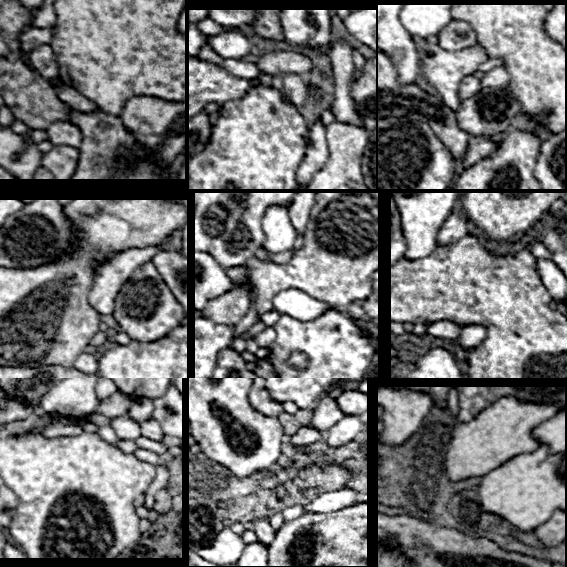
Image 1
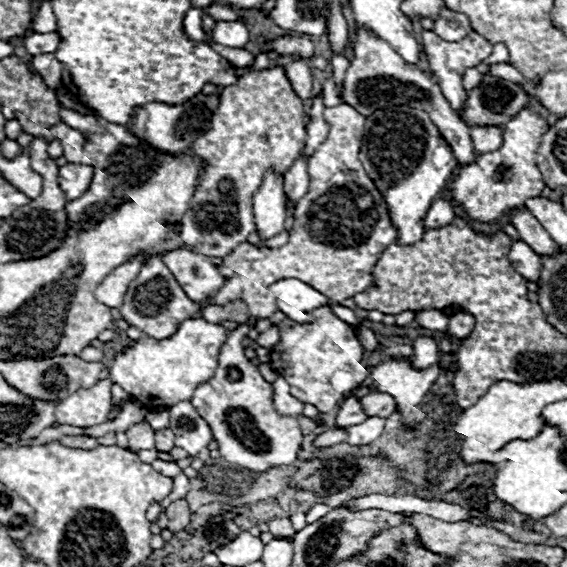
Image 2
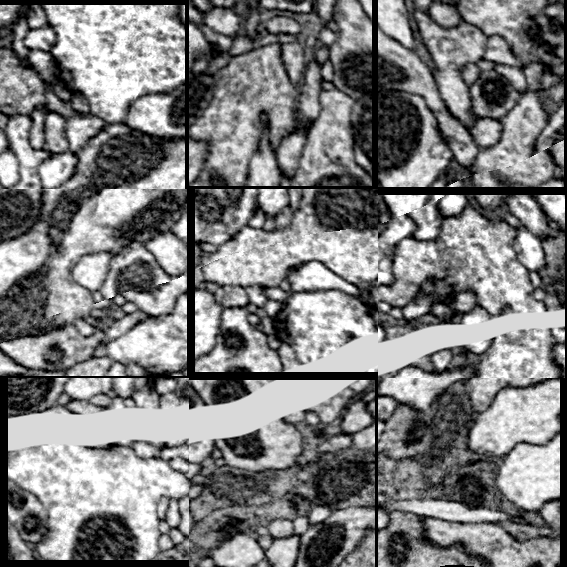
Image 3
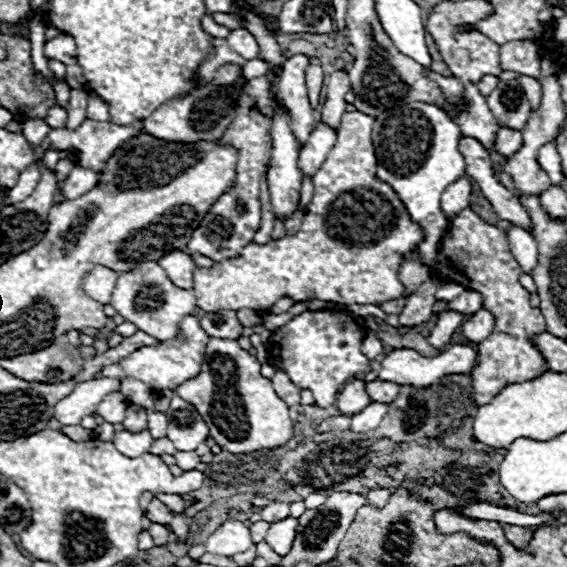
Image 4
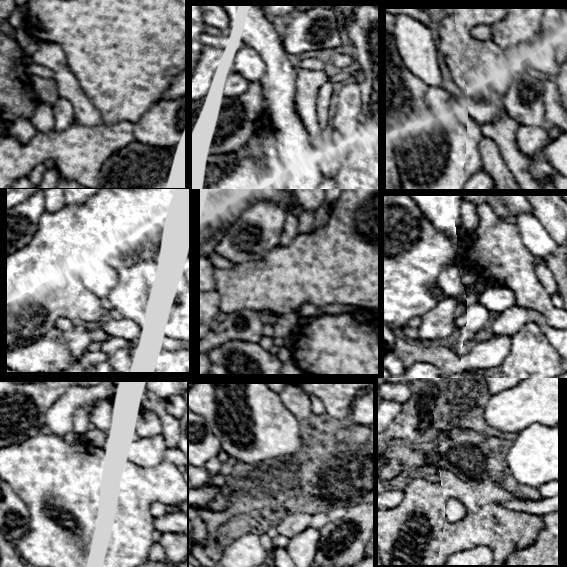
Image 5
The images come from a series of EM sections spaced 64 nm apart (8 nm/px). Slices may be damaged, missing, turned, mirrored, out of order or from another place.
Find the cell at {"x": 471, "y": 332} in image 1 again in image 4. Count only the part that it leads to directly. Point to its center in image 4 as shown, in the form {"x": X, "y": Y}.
{"x": 481, "y": 324}

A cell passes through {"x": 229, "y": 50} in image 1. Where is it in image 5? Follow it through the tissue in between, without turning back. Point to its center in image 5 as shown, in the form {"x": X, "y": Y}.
{"x": 249, "y": 64}

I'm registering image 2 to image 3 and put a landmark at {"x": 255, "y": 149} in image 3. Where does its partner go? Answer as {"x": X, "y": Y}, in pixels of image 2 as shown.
{"x": 266, "y": 161}

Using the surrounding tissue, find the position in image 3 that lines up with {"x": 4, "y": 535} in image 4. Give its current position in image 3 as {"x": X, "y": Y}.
{"x": 22, "y": 542}

